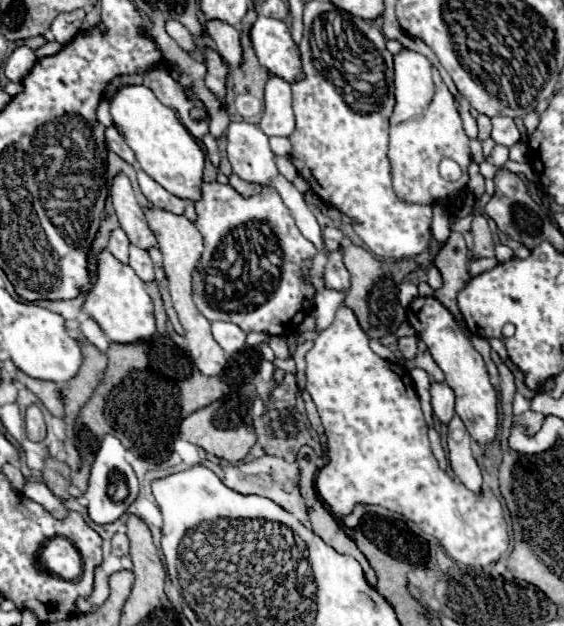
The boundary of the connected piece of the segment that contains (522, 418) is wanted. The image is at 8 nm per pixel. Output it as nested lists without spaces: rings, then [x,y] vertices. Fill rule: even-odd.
[[[528,410],[525,413],[514,417],[514,425],[523,426],[525,432],[527,432],[529,436],[533,436],[533,434],[537,434],[537,432],[541,430],[543,420],[544,415]]]

